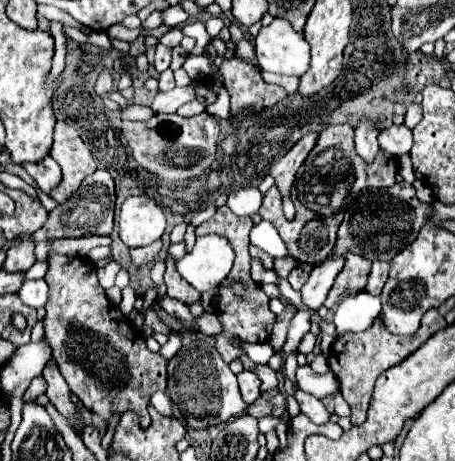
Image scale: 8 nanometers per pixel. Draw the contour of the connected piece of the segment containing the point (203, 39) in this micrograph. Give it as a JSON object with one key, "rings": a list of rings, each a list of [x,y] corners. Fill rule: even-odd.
{"rings":[[[196,18],[192,22],[188,22],[184,28],[182,28],[184,36],[192,36],[196,40],[196,48],[190,52],[190,56],[196,56],[202,52],[202,46],[206,46],[210,42],[210,36],[206,32],[206,26],[202,22],[202,18]]]}

